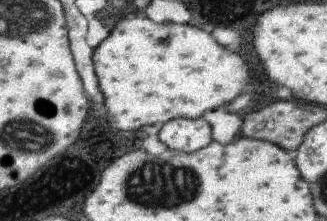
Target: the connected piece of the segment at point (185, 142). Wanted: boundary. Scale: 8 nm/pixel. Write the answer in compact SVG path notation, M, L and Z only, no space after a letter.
M182 118L170 122L171 124L163 126L159 138L173 150L197 152L213 142L211 124L208 120Z

